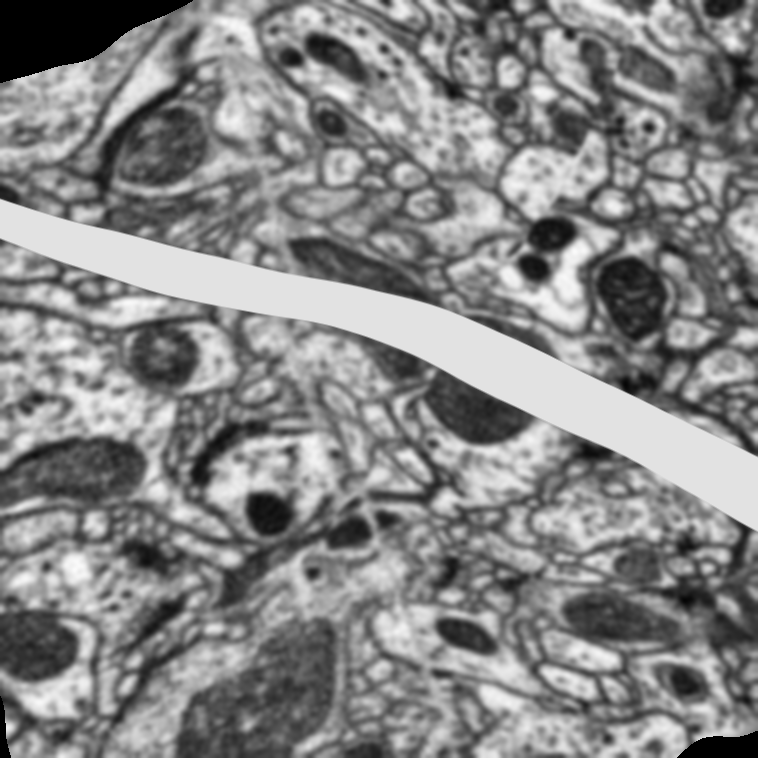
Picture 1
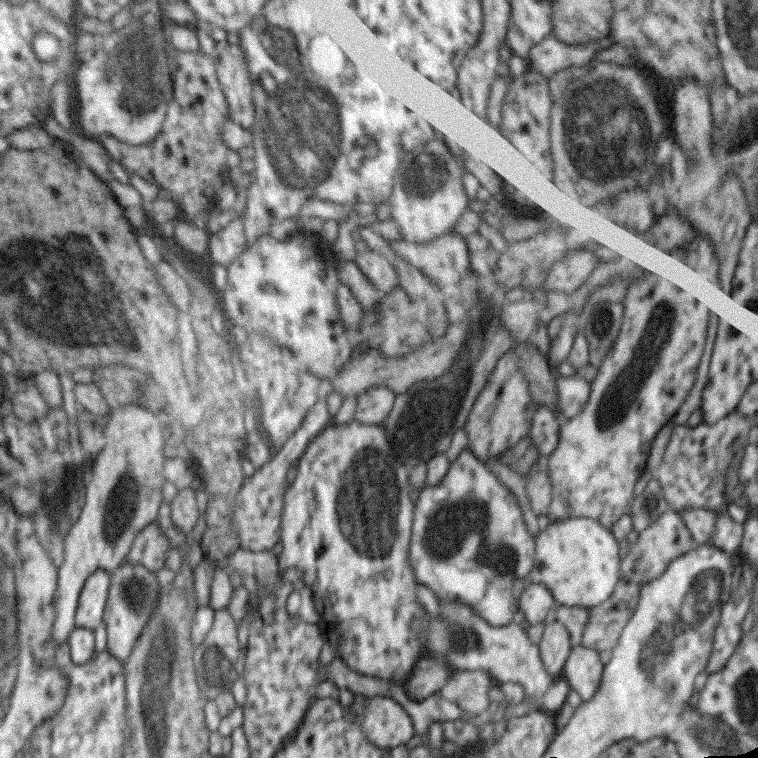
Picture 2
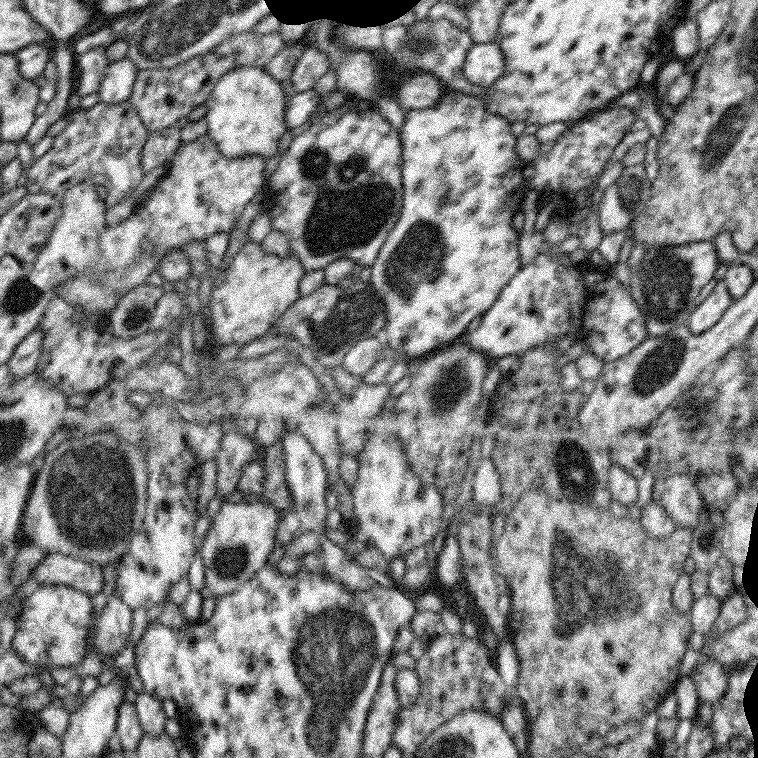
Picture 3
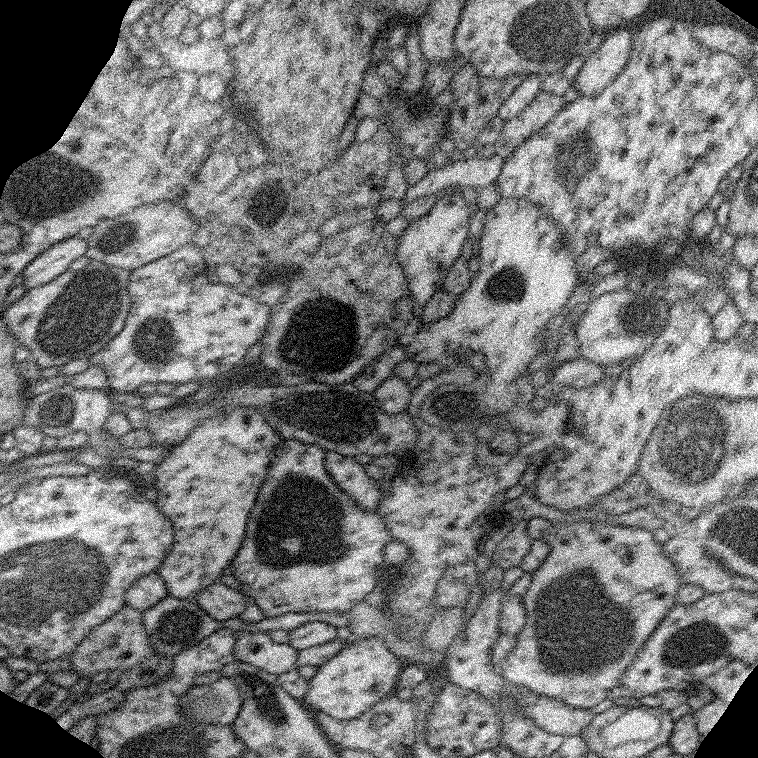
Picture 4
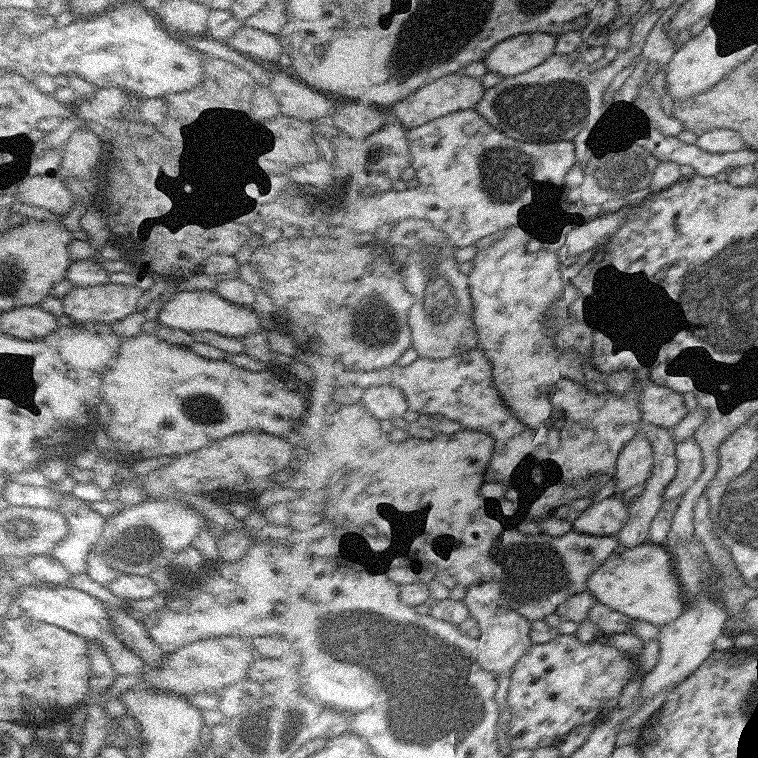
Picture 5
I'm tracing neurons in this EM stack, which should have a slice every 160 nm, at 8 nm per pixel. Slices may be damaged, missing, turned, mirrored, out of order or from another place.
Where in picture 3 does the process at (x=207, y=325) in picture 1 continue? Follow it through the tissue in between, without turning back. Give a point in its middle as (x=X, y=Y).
(x=238, y=545)

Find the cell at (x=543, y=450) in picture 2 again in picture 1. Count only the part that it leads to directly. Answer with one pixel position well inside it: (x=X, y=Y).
(x=425, y=203)

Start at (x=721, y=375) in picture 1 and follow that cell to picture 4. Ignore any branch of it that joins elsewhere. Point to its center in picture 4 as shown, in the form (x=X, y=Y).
(x=148, y=591)

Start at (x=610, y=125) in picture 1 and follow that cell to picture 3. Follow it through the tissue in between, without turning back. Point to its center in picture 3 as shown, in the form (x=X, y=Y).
(x=161, y=96)

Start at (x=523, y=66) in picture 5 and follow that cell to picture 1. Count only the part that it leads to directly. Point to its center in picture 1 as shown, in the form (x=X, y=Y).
(x=583, y=687)

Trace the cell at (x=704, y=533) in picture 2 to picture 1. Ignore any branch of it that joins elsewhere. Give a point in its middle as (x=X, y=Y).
(x=509, y=72)

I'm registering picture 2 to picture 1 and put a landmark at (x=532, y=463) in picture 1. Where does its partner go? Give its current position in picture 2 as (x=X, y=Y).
(x=318, y=552)

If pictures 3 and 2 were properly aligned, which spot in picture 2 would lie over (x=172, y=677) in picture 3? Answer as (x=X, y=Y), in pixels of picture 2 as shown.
(x=454, y=9)

